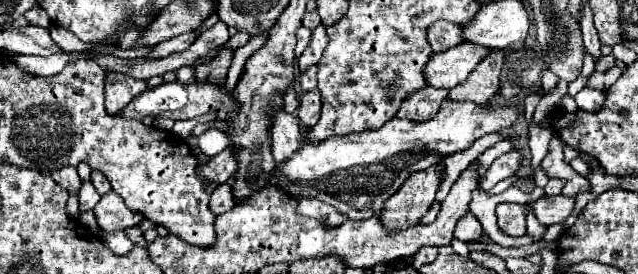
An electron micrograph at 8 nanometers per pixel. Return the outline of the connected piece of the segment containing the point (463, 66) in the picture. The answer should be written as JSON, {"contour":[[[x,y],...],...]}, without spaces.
{"contour":[[[459,44],[445,52],[433,52],[427,62],[427,70],[423,72],[427,86],[445,90],[455,88],[467,80],[469,72],[483,60],[485,54],[489,54],[489,50],[475,44]]]}

